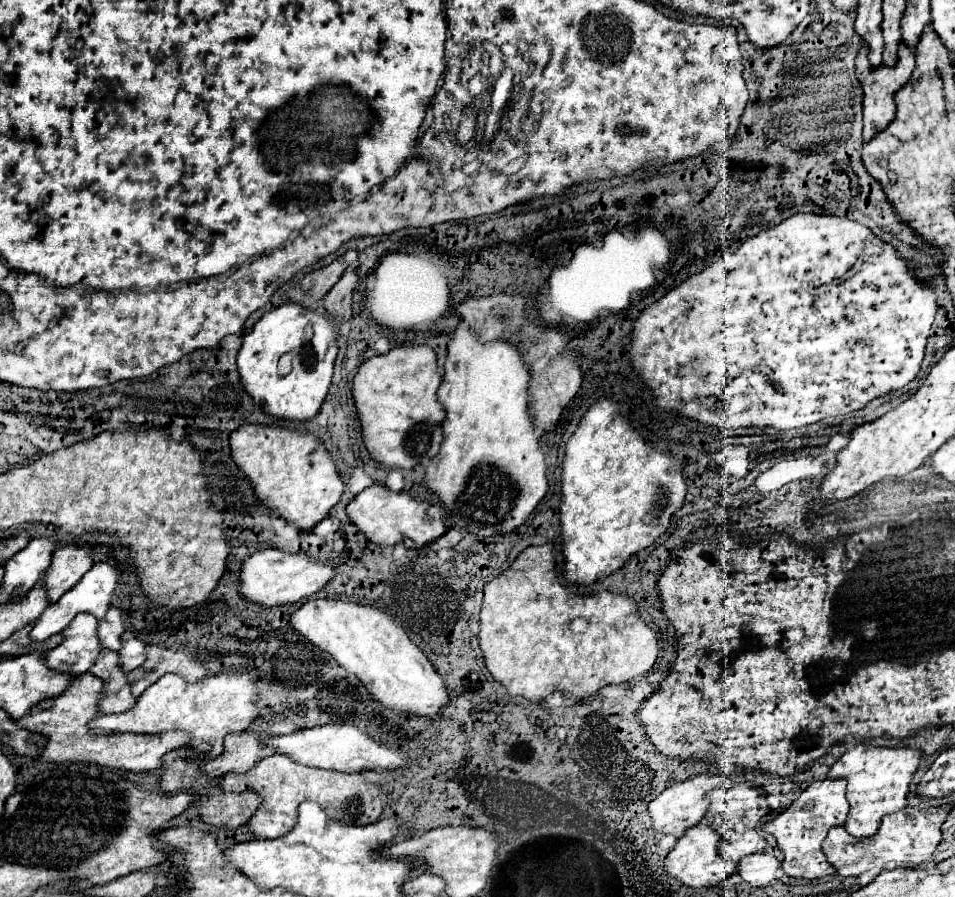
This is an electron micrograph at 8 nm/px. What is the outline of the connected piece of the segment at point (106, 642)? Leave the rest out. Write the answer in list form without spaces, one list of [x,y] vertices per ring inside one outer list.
[[[110,608],[106,616],[98,624],[98,640],[102,640],[102,648],[118,650],[120,648],[120,636],[124,632],[122,624],[122,612],[118,608]]]

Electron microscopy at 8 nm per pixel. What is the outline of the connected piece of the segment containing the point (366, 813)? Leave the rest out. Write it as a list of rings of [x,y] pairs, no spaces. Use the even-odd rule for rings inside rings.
[[[278,754],[260,760],[246,774],[226,774],[220,778],[218,784],[224,792],[252,790],[262,796],[262,804],[258,812],[254,812],[254,816],[248,820],[248,828],[256,838],[278,838],[286,834],[296,820],[298,806],[304,800],[316,800],[332,820],[338,820],[342,824],[366,826],[376,822],[382,814],[380,788],[376,784],[368,784],[362,778],[362,774],[304,768],[300,764],[294,764],[286,756],[278,756]]]

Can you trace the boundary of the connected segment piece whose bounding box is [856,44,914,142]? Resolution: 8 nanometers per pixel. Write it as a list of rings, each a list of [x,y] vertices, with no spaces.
[[[866,44],[860,48],[856,58],[856,78],[864,88],[864,142],[870,142],[878,132],[882,132],[882,128],[886,128],[886,124],[890,124],[890,120],[894,120],[894,92],[898,92],[898,88],[902,88],[902,84],[910,80],[912,70],[914,70],[914,52],[904,44],[900,44],[898,64],[894,68],[880,66],[876,70],[870,68]]]

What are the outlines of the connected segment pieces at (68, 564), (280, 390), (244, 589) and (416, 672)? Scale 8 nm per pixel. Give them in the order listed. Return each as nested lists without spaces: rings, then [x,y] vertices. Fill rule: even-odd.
[[[58,546],[52,554],[52,564],[44,574],[50,602],[56,602],[68,592],[92,568],[92,564],[94,562],[84,546]]]
[[[282,304],[266,312],[250,334],[244,336],[244,344],[238,352],[240,382],[266,414],[282,420],[312,420],[328,394],[334,358],[338,354],[334,326],[320,314],[304,312],[298,304]],[[284,354],[292,354],[292,372],[278,378],[278,360]]]
[[[260,550],[244,558],[242,568],[240,568],[240,586],[238,592],[242,594],[244,600],[260,604],[264,608],[274,608],[274,606],[284,606],[284,604],[296,604],[302,598],[310,598],[318,590],[324,588],[328,580],[332,580],[336,574],[336,564],[320,564],[312,562],[304,554],[290,554],[282,550]]]
[[[310,600],[292,614],[292,626],[314,646],[328,652],[342,668],[356,674],[372,700],[404,718],[422,716],[434,720],[448,704],[446,684],[424,656],[424,652],[406,636],[406,632],[384,612],[342,600]]]

